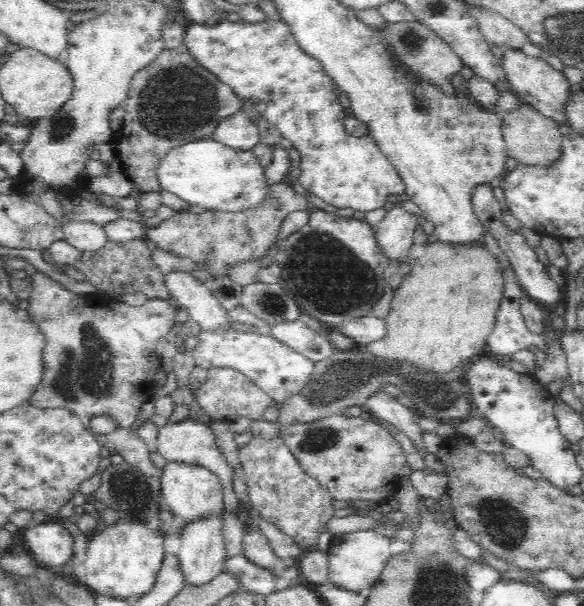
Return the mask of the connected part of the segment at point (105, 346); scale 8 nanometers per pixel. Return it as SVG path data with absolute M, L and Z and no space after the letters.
M37 272L31 276L33 291L24 304L31 321L45 336L46 345L43 350L43 383L37 386L28 403L39 408L70 409L79 416L83 425L89 429L89 421L95 415L107 415L117 421L117 428L107 434L93 433L99 445L107 447L111 454L119 454L124 461L138 468L146 476L160 479L162 469L153 464L149 458L148 445L141 440L139 434L131 425L135 423L141 405L148 401L156 387L155 373L162 367L162 359L155 349L159 339L169 335L169 331L176 329L176 311L167 300L148 300L144 305L131 306L115 301L108 305L97 303L98 297L93 297L93 305L87 305L84 296L68 291L60 283L49 276Z

